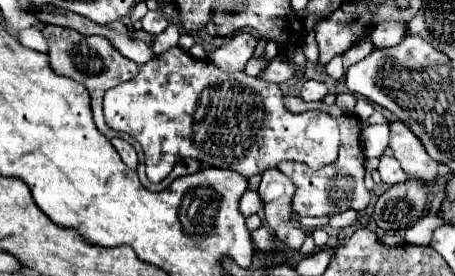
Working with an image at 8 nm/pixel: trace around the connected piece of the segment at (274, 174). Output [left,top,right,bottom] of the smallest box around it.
[258,168,306,250]

